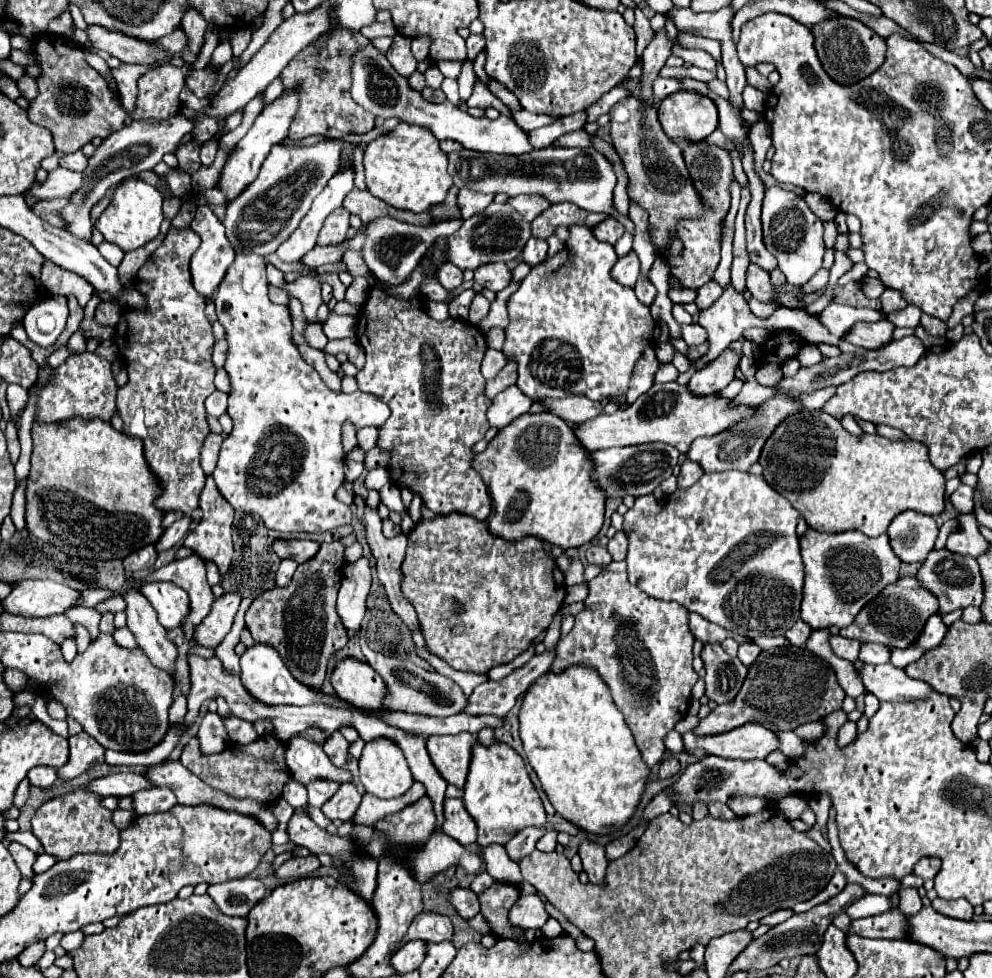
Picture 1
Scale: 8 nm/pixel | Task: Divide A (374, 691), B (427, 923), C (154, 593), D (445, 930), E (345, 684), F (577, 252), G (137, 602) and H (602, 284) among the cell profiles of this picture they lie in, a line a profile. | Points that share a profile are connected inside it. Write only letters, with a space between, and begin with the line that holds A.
A E
B D
C
F H
G

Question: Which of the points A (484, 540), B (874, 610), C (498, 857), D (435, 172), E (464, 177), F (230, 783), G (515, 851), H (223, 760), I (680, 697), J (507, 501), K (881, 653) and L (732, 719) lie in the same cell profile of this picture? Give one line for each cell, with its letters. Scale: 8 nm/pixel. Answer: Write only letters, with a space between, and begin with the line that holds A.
A
B
C
D
E
F H
G
I
J
K
L

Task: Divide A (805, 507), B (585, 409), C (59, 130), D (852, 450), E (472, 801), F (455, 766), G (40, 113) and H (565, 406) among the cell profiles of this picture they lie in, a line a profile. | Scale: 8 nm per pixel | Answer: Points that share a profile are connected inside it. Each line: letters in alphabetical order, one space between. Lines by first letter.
A D
B H
C G
E
F

